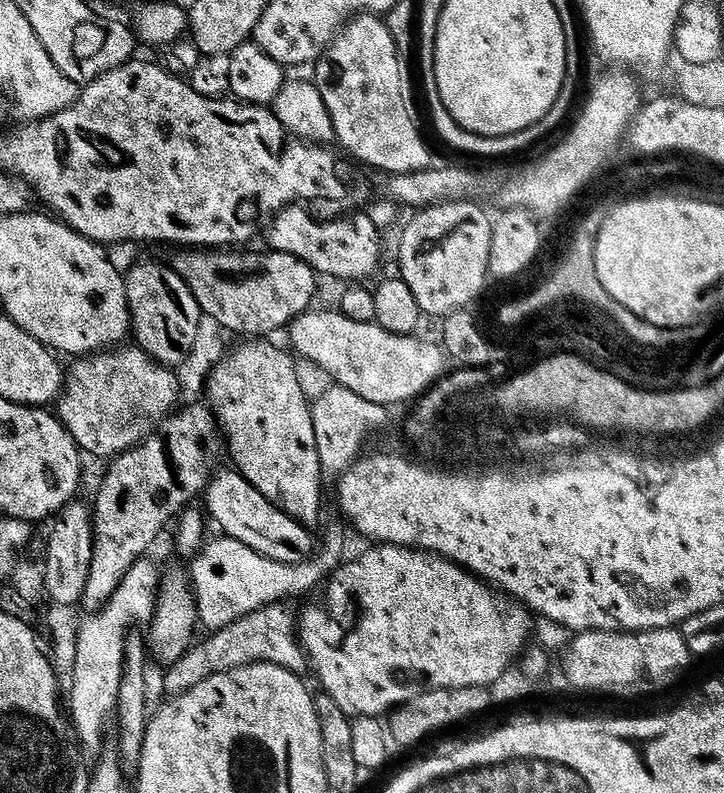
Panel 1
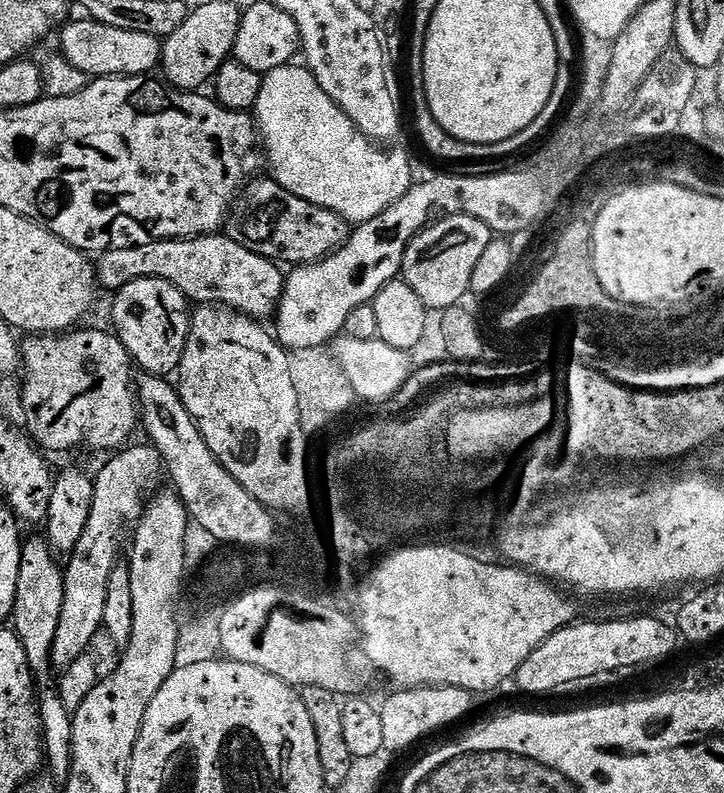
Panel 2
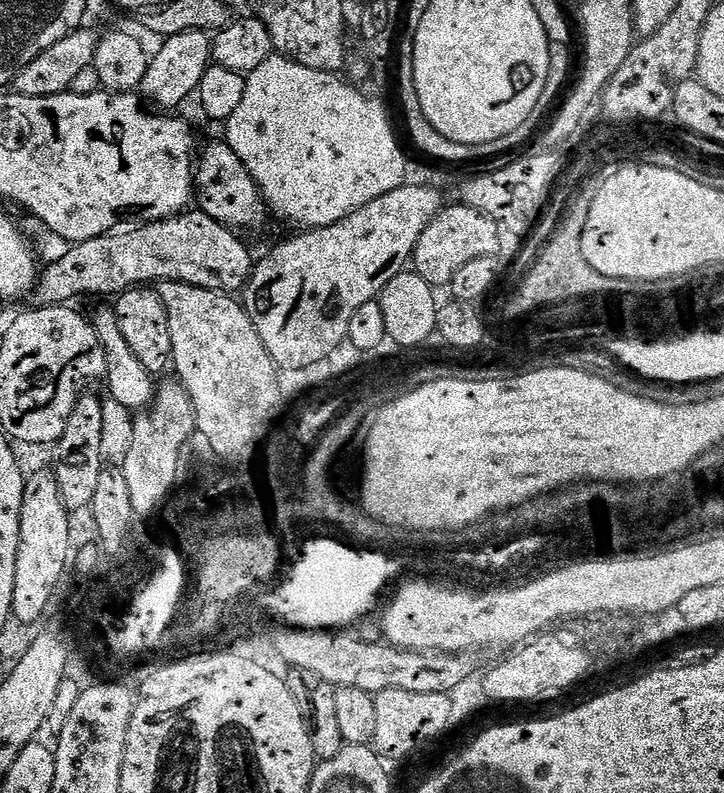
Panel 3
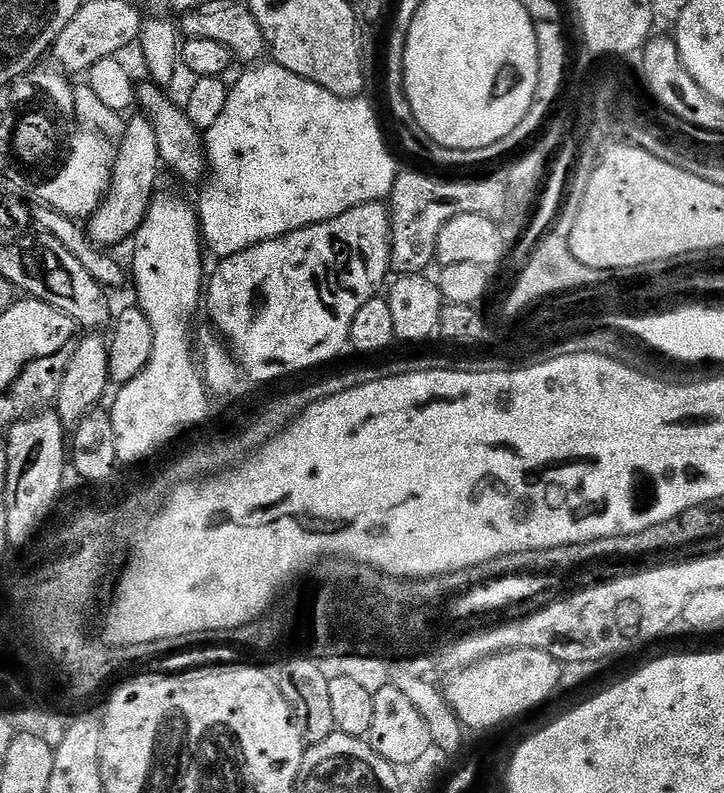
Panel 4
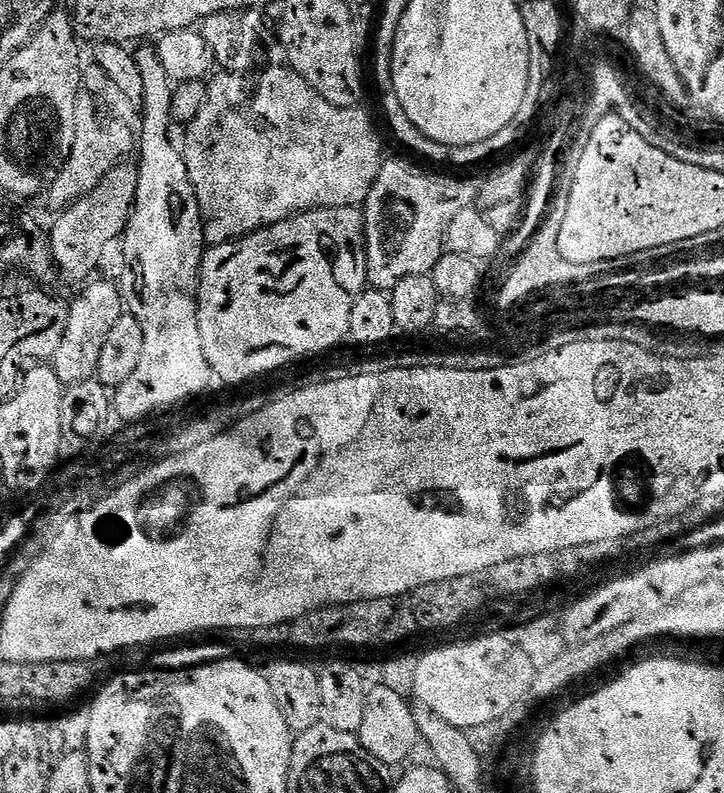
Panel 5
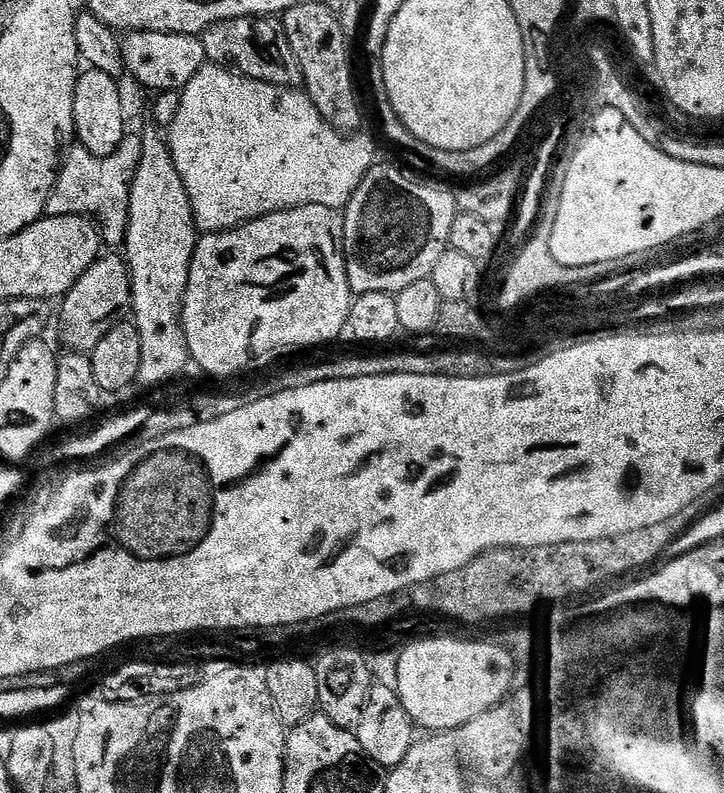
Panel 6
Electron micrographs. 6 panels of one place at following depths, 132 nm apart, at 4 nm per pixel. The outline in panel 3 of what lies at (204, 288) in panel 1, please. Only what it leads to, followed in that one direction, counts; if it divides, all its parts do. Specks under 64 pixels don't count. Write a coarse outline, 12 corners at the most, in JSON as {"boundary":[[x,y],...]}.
{"boundary":[[199,208],[69,247],[39,307],[161,280],[236,292],[254,267]]}

